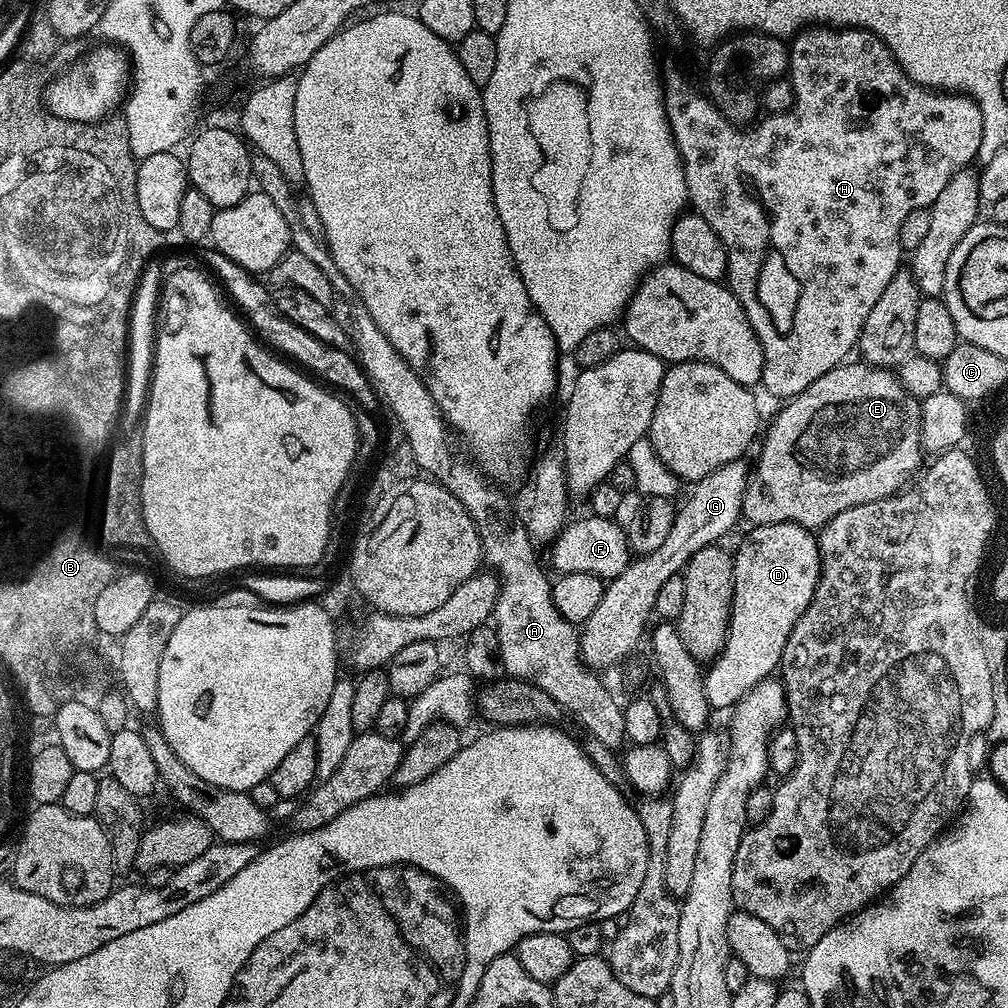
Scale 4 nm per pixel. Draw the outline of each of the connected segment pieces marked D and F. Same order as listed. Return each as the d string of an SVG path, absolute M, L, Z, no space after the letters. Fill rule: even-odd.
M758 524L751 531L741 542L740 549L735 549L734 552L734 590L732 613L728 619L728 637L719 657L711 661L712 669L703 673L708 707L712 710L724 707L727 709L730 702L741 700L753 684L769 675L768 668L777 667L778 654L784 648L784 637L790 634L793 623L806 610L808 597L816 589L818 540L809 529L803 528L801 524Z
M593 514L586 515L585 520L576 520L565 524L559 536L550 545L552 564L560 574L594 574L607 582L618 578L622 570L632 563L634 553L628 546L628 533L608 519Z

